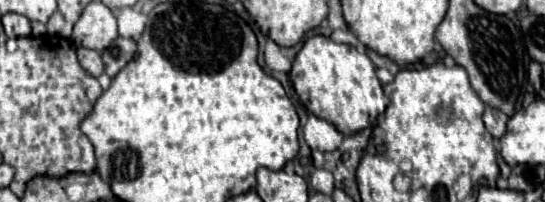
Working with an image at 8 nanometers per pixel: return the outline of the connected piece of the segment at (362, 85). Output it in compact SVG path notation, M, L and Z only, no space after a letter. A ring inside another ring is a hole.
M312 35L306 39L292 63L290 79L306 109L336 125L336 129L344 135L370 127L388 103L382 83L376 77L376 65L370 61L370 57L366 53L358 53L350 45L334 43L324 35Z

